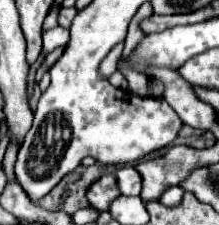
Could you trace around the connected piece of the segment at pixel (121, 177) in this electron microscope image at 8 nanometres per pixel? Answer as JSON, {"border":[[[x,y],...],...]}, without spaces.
{"border":[[[127,165],[115,171],[115,179],[119,185],[121,195],[139,195],[141,191],[141,177],[139,173],[135,173],[135,167]]]}

